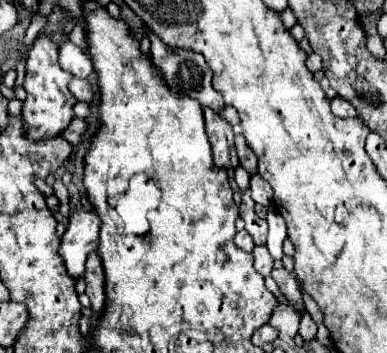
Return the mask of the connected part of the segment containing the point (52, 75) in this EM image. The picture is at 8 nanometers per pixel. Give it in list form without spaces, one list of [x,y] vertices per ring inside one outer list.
[[[41,37],[35,41],[33,49],[29,51],[29,59],[25,65],[25,81],[23,81],[23,89],[27,91],[27,99],[23,101],[23,131],[25,137],[31,141],[43,141],[43,139],[53,139],[57,135],[61,135],[73,115],[73,105],[75,105],[75,97],[69,91],[69,79],[73,77],[71,73],[63,71],[59,61],[57,61],[57,45],[49,39],[49,37]]]

